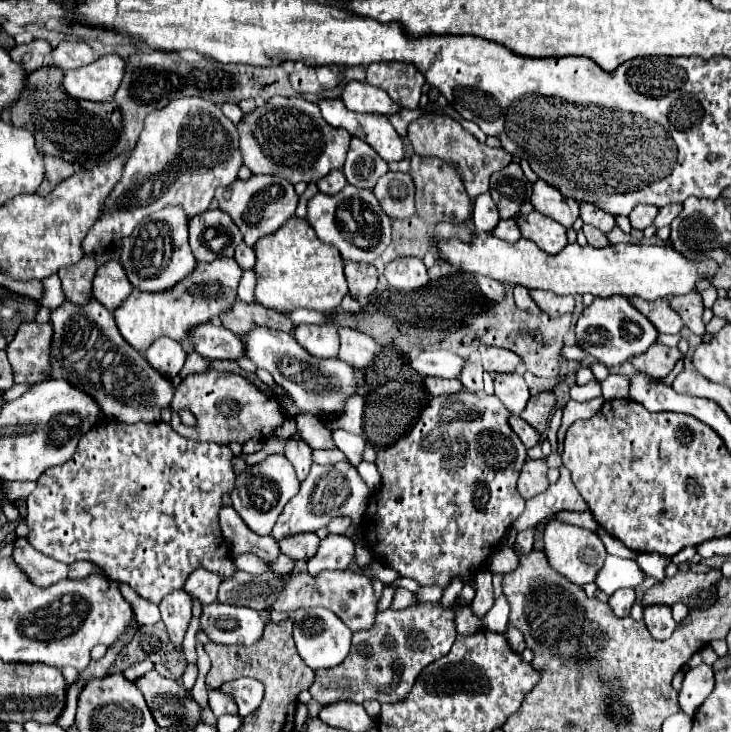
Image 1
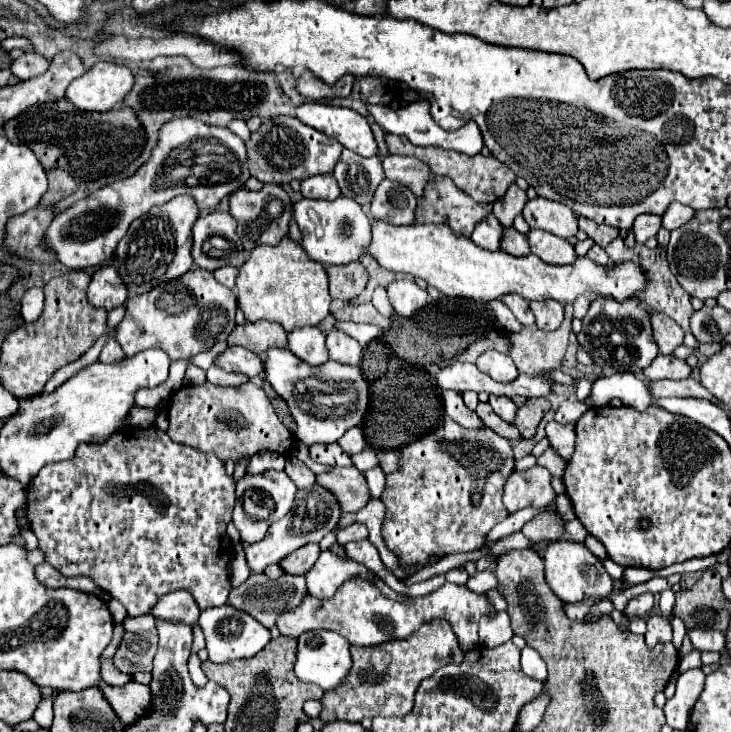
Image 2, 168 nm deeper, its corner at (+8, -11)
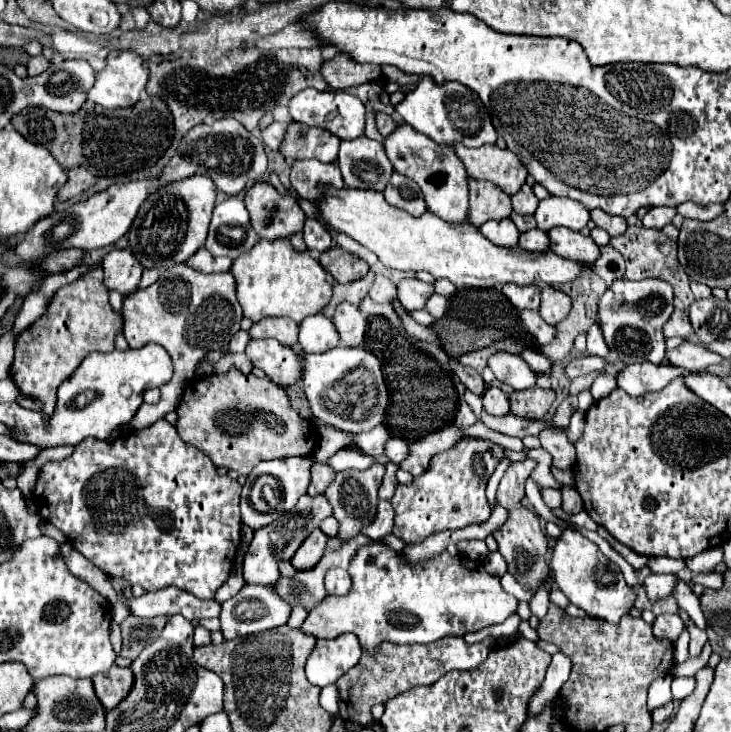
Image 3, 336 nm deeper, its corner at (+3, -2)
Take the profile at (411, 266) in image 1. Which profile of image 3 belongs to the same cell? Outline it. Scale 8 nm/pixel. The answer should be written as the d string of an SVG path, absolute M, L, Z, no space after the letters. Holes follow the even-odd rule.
M406 277L398 283L398 299L402 301L402 305L408 311L424 309L426 301L432 297L432 293L434 293L434 285L424 283L416 277Z

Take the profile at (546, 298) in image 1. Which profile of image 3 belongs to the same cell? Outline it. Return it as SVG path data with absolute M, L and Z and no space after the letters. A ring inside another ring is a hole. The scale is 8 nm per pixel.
M550 285L542 287L542 303L538 313L542 315L542 319L550 325L560 323L572 309L572 299L570 295L566 295L564 291L558 291Z

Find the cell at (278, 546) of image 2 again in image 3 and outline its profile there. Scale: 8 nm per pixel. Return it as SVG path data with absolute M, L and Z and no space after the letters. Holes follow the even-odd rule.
M304 495L296 509L280 515L268 527L258 529L254 533L254 539L252 539L250 547L248 547L248 553L244 555L244 581L246 583L254 583L254 585L276 585L278 579L280 579L278 563L292 559L294 553L298 551L298 547L302 545L302 541L314 529L318 529L322 519L326 519L330 515L332 515L332 507L330 507L330 503L326 501L324 495L318 495L318 497Z

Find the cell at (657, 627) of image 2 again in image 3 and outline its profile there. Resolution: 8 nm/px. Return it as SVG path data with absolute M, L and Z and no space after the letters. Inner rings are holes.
M658 615L652 627L654 627L654 635L658 639L670 639L672 643L684 631L684 623L682 623L682 619L678 615Z

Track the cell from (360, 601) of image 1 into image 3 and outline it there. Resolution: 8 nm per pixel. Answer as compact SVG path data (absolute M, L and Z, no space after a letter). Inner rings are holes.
M372 541L372 545L362 547L362 551L358 551L358 555L354 555L350 561L350 577L350 593L346 597L328 595L318 607L308 611L308 619L300 631L318 639L334 639L342 633L354 633L360 639L362 651L376 655L382 643L416 645L432 643L444 635L464 637L470 631L480 631L488 625L502 623L518 611L518 599L506 593L500 585L500 579L490 575L480 561L470 561L462 555L452 557L448 551L408 565L408 561L402 559L402 553L392 551L388 545L382 545L382 541Z

